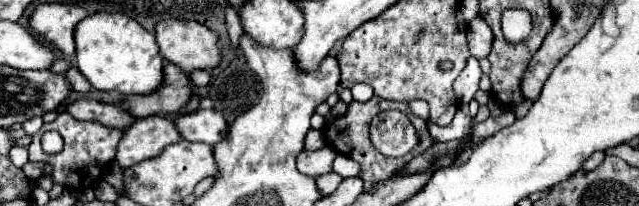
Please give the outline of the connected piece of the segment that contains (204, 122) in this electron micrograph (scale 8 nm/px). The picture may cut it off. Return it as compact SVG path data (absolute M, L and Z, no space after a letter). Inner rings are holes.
M192 111L186 115L178 115L174 119L174 125L178 129L178 133L182 135L182 139L186 141L194 141L194 143L208 143L208 145L216 145L220 143L222 135L226 133L226 121L222 117L220 111Z

